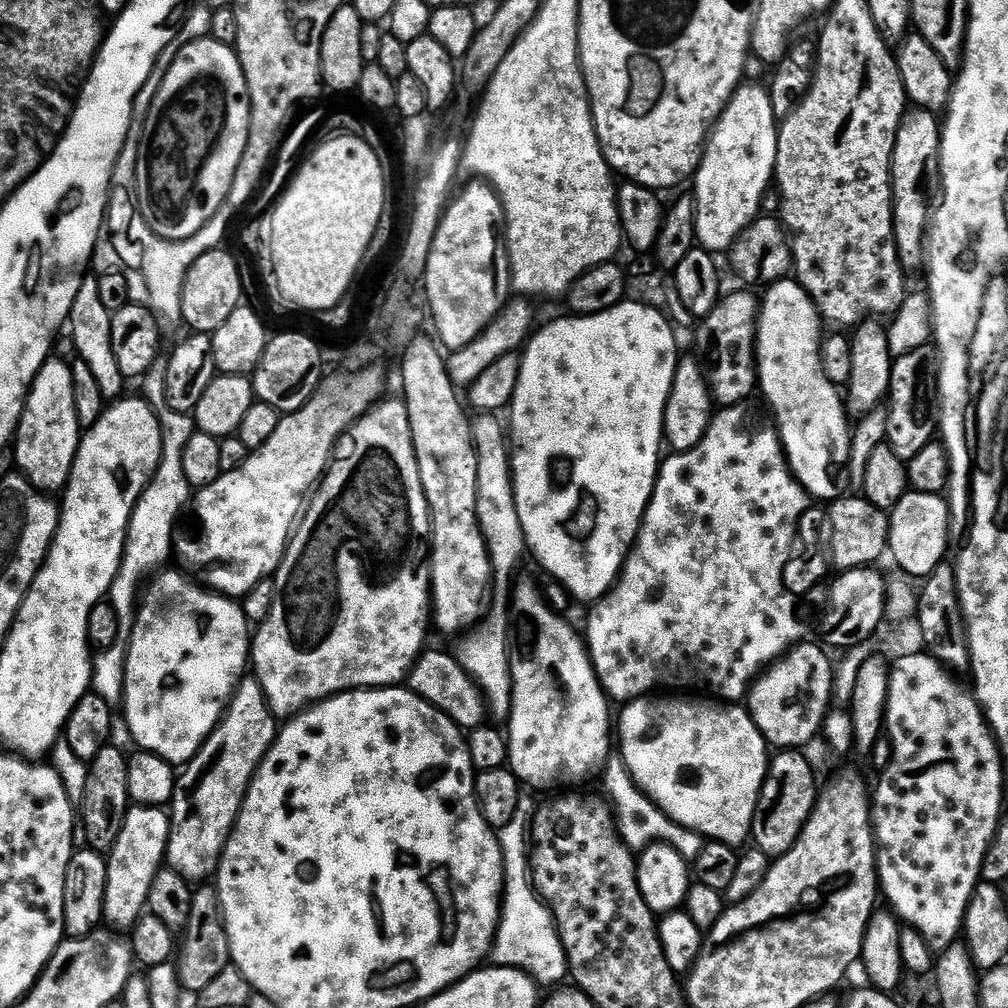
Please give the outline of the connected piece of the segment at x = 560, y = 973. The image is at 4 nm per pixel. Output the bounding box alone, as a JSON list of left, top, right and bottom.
[490,831,569,986]

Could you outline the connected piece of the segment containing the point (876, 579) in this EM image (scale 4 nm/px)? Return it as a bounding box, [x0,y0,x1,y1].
[820,566,888,650]

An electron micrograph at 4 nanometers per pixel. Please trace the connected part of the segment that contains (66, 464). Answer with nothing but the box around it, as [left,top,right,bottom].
[14,359,82,494]

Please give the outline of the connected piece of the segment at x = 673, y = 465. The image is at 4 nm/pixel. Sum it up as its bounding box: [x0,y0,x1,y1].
[586,402,810,702]

